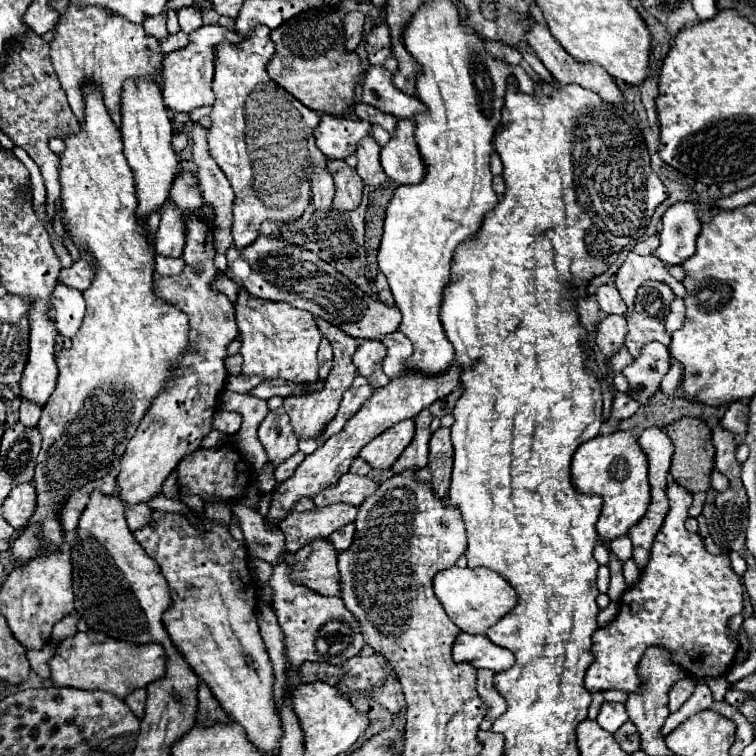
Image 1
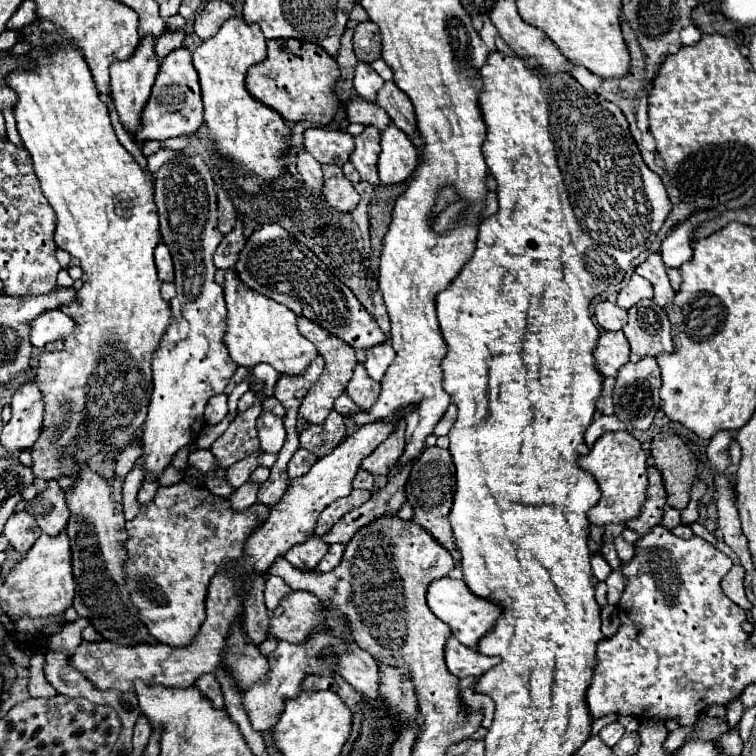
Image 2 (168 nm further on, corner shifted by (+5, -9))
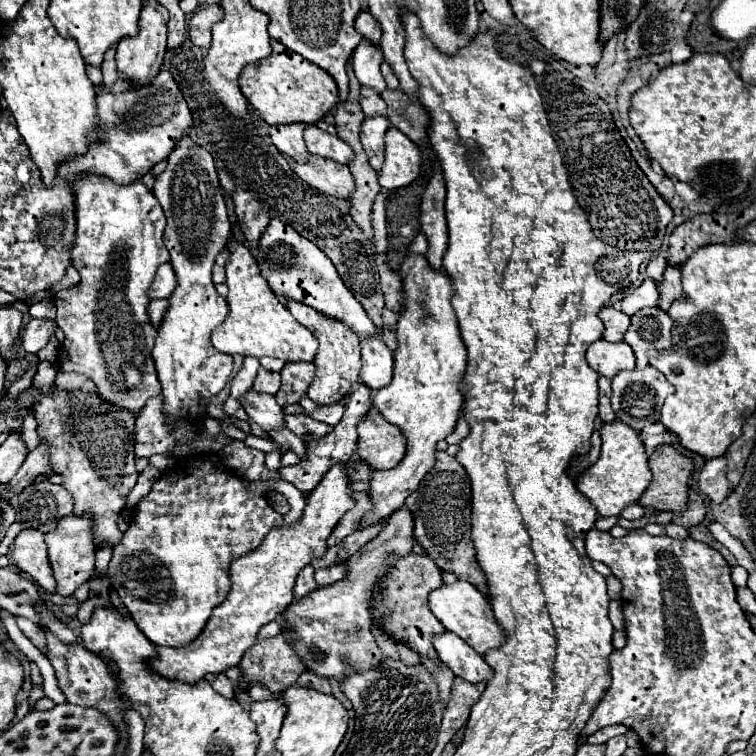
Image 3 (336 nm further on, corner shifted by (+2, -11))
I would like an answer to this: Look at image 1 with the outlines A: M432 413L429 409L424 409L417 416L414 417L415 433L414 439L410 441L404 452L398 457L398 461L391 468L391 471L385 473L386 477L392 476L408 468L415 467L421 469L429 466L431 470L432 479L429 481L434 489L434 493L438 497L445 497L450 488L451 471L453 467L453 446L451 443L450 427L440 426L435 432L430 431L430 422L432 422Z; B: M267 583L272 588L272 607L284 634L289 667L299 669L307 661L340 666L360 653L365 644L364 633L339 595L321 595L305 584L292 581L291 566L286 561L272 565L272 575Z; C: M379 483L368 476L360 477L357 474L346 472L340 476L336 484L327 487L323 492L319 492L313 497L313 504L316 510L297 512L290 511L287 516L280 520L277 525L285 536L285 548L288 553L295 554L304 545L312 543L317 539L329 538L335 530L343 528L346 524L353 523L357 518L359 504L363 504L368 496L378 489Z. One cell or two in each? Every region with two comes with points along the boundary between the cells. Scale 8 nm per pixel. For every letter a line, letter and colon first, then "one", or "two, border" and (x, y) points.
A: two, border (433, 432), (428, 441), (427, 465)
B: one
C: two, border (358, 506), (337, 502), (317, 507)

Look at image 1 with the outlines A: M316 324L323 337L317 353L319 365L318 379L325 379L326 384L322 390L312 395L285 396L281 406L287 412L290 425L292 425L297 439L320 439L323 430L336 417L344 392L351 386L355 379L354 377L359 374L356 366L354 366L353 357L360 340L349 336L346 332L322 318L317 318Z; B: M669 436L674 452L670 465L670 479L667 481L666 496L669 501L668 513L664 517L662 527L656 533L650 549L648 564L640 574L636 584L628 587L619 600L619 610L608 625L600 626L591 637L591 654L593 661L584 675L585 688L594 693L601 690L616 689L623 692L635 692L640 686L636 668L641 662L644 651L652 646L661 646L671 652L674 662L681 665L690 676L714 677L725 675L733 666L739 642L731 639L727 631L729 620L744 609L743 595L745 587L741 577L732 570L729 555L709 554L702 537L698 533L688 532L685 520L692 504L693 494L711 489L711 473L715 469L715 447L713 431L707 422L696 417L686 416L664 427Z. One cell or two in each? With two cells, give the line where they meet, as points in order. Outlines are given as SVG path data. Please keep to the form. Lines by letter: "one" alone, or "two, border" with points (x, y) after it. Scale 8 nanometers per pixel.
A: two, border (323, 338), (325, 337), (329, 341), (332, 348), (332, 365), (325, 379)
B: two, border (670, 478), (681, 485), (692, 495)

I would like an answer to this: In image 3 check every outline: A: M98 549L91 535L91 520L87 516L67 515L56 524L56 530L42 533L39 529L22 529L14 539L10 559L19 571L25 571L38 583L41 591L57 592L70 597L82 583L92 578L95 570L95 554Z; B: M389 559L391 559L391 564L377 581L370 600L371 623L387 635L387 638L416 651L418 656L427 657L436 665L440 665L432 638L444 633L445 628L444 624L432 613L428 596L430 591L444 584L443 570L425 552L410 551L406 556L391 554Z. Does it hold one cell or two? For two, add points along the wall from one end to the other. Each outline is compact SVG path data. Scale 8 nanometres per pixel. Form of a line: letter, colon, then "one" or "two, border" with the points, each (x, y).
A: two, border (45, 534), (46, 558), (49, 562), (50, 574), (54, 580), (55, 591)
B: one

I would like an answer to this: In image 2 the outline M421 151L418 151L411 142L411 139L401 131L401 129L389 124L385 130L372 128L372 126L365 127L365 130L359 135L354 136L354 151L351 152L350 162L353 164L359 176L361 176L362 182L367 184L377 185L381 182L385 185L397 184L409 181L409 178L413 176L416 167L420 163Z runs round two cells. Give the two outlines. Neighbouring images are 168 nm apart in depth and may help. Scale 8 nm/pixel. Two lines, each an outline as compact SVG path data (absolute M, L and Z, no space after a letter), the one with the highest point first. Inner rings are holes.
M392 123L380 133L380 182L390 185L409 181L420 163L421 151L418 151L411 139Z
M365 127L363 132L354 136L354 151L350 156L350 162L357 169L362 182L375 186L380 182L378 176L380 136L380 129Z

